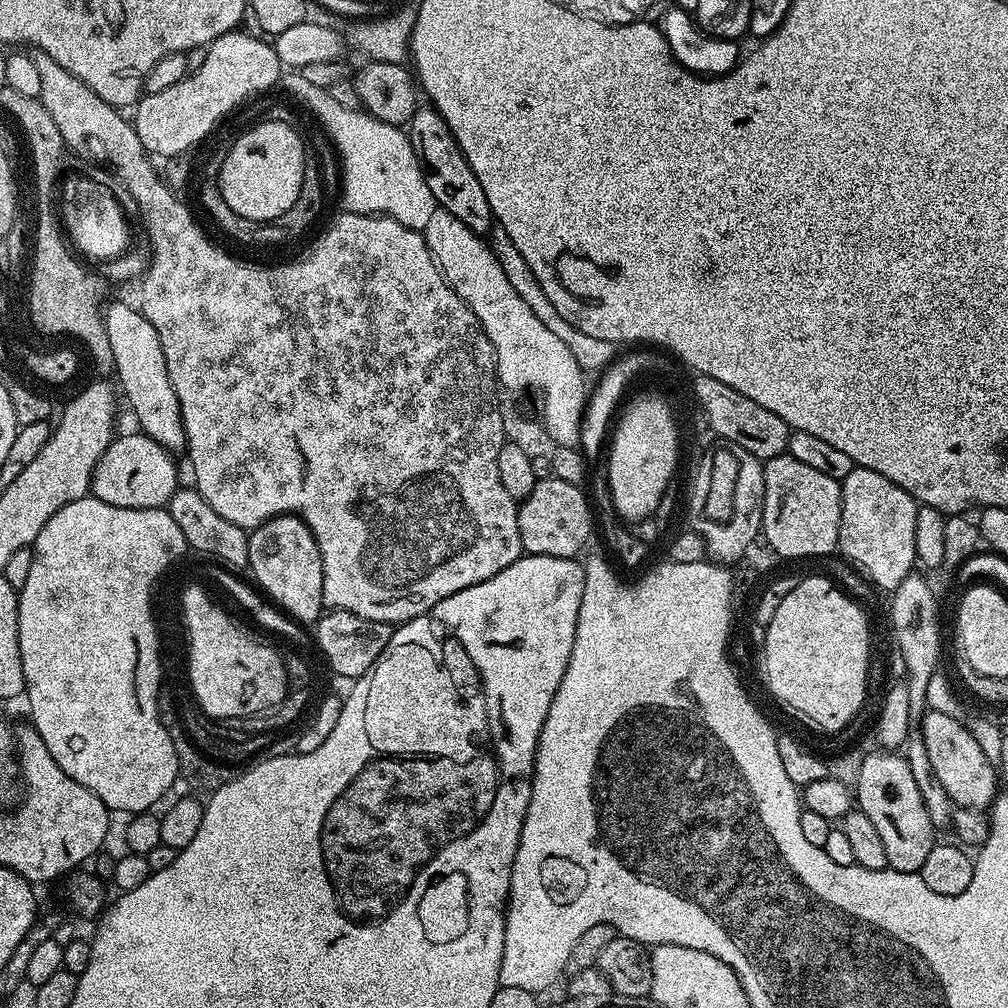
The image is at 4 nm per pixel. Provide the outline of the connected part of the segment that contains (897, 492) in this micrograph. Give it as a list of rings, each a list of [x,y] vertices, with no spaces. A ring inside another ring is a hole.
[[[853,467],[840,486],[842,514],[840,515],[839,555],[853,560],[874,583],[888,594],[913,575],[918,561],[914,550],[914,518],[918,501],[900,484],[882,478],[874,470]]]

